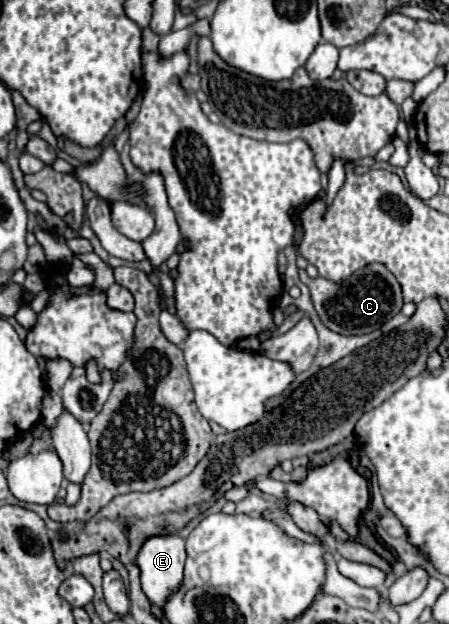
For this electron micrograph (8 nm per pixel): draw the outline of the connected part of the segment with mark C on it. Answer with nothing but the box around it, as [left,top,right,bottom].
[311,264,403,334]

